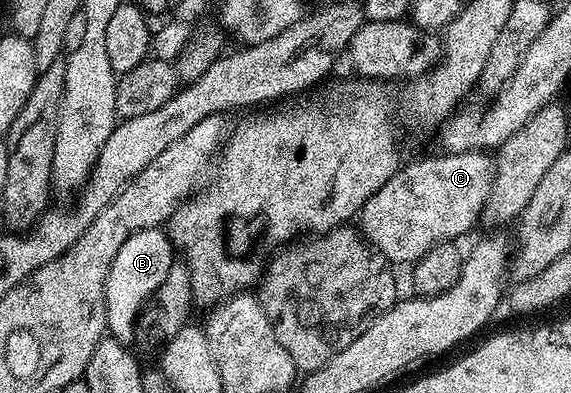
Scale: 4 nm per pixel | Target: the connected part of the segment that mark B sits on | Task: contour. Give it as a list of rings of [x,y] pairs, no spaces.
[[[161,227],[141,229],[124,240],[123,247],[116,252],[105,284],[106,325],[109,337],[129,347],[135,343],[138,314],[161,281],[168,276],[168,271],[175,261],[176,248],[169,233]]]

